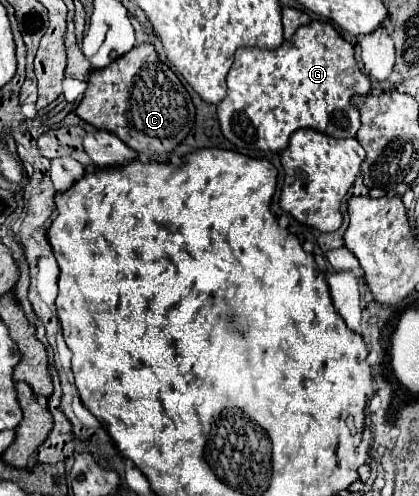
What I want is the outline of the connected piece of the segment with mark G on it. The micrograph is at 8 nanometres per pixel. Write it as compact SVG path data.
M311 21L279 49L257 49L241 47L235 51L233 65L227 75L227 97L217 107L217 117L223 135L239 149L261 149L261 151L283 151L289 145L289 135L297 129L311 127L331 137L355 137L359 131L359 111L351 105L351 95L367 95L371 85L369 77L363 75L353 57L353 45L345 41L331 23Z

